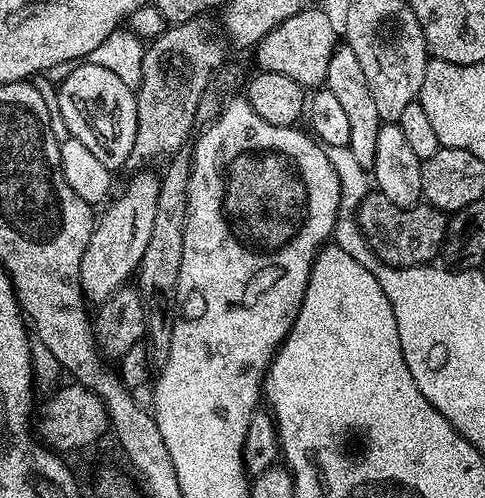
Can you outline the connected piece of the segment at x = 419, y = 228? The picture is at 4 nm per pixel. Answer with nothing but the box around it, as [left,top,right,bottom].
[356,189,449,267]

